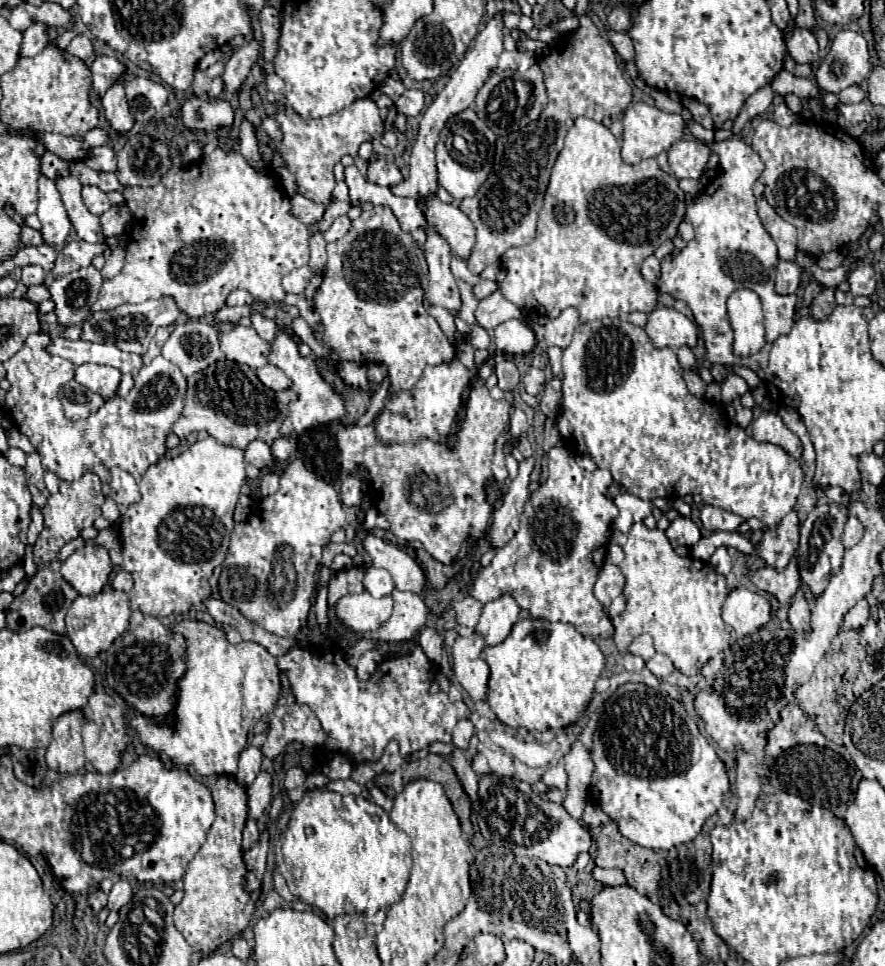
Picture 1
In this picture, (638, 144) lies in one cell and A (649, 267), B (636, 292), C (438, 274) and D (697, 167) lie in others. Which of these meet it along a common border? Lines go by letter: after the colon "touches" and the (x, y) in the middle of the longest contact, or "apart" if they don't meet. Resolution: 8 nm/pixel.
A: apart
B: touches (623, 160)
C: apart
D: touches (675, 142)

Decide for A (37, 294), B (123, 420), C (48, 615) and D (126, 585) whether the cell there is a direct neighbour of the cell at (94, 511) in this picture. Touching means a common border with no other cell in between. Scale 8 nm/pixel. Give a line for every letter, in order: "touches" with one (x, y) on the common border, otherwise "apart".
A: apart
B: touches (83, 474)
C: touches (47, 564)
D: apart

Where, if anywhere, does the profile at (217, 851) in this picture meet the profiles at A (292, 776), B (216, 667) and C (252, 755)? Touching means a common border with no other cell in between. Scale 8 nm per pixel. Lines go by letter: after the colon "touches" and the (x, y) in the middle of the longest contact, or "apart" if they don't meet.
A: apart
B: touches (226, 774)
C: touches (238, 782)

